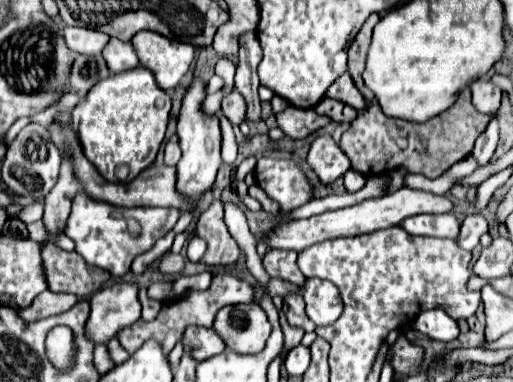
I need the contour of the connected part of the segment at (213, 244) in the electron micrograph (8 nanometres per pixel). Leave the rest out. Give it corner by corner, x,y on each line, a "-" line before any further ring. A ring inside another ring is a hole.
212,200
212,204
202,210
196,224
196,236
208,242
208,250
200,262
204,264
232,264
236,262
240,250
236,240
230,236
224,224
222,200

